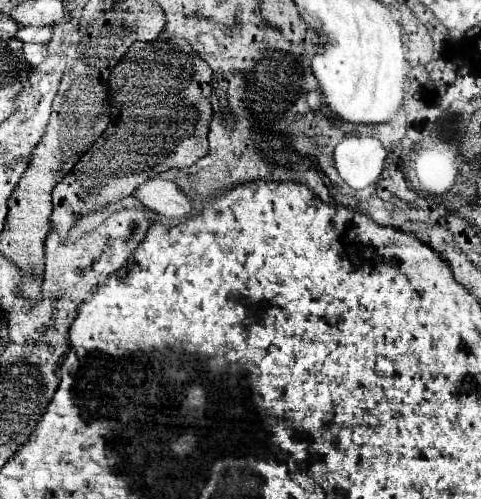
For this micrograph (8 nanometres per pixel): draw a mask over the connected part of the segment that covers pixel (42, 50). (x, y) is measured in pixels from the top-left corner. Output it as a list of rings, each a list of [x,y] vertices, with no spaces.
[[[24,45],[24,59],[32,67],[40,65],[44,61],[44,57],[46,57],[46,47],[44,45]]]

